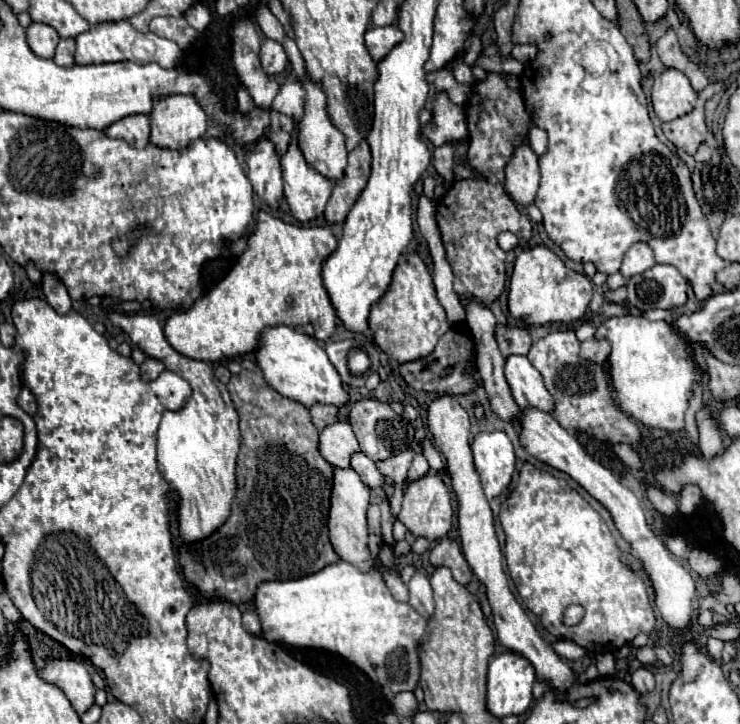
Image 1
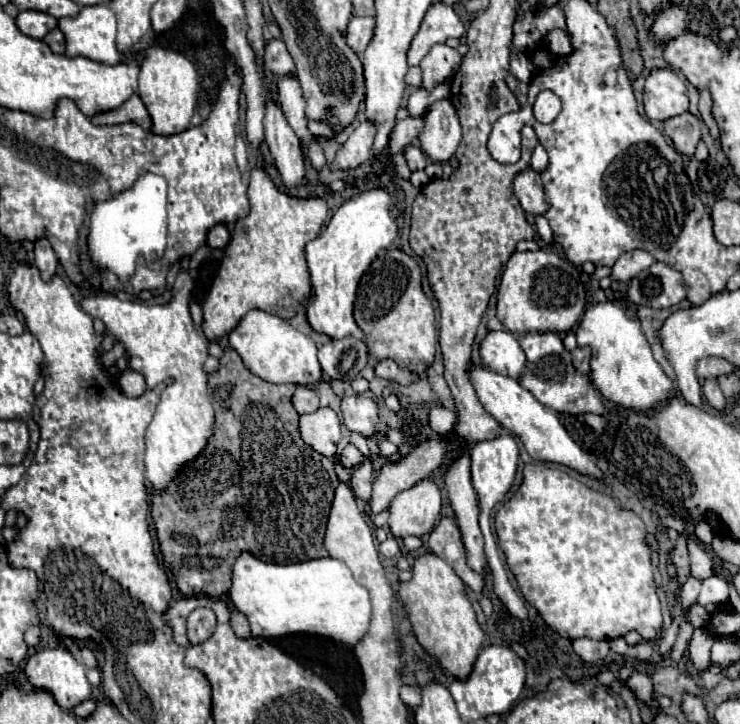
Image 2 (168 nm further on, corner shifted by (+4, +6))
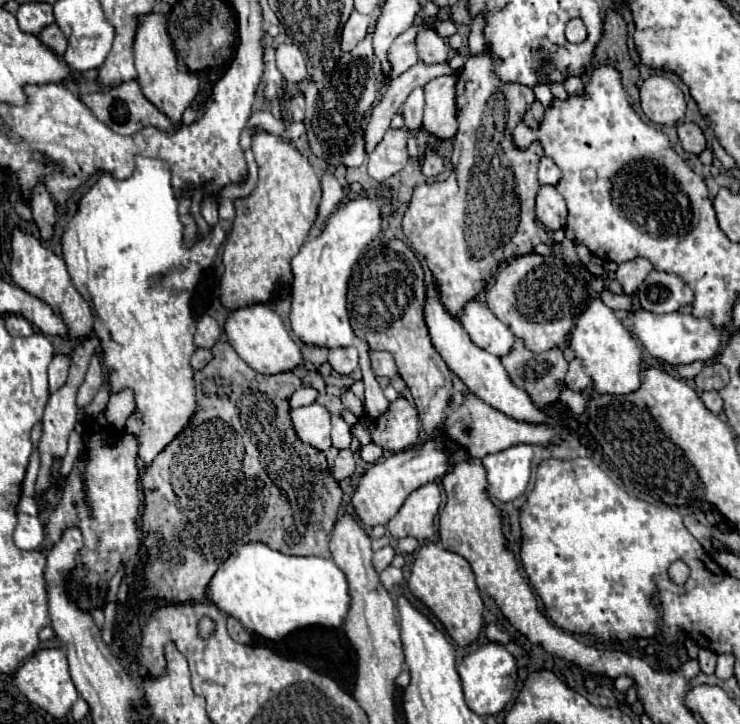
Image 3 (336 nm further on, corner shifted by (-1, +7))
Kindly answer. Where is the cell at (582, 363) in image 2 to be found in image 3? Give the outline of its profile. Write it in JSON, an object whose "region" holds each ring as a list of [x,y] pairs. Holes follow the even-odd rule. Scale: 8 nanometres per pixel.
{"region":[[[574,359],[574,361],[570,363],[568,373],[566,373],[566,377],[564,377],[564,383],[566,383],[568,389],[578,391],[578,393],[582,393],[582,391],[588,389],[590,377],[584,373],[584,367],[582,367],[582,363],[580,363],[578,359]]]}

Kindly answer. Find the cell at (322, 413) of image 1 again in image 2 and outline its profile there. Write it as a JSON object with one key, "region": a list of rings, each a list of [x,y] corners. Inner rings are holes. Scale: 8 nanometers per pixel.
{"region":[[[297,386],[295,394],[293,394],[293,406],[299,414],[311,414],[311,412],[319,410],[319,396],[313,388]]]}

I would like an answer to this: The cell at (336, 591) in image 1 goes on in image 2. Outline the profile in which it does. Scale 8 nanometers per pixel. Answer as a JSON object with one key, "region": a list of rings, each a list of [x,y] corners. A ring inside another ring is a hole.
{"region":[[[241,554],[239,560],[233,566],[233,586],[229,590],[229,598],[233,606],[243,612],[251,624],[251,636],[263,636],[263,638],[277,638],[285,634],[317,634],[327,636],[337,642],[355,646],[361,642],[361,638],[367,634],[369,622],[371,622],[371,602],[365,586],[359,586],[347,568],[347,564],[335,560],[335,558],[319,558],[319,560],[307,560],[299,564],[267,564],[257,560],[251,554]]]}

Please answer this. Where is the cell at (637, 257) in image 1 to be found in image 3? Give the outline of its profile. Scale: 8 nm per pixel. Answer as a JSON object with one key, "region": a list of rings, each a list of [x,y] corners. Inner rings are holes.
{"region":[[[638,257],[638,259],[632,259],[632,261],[618,265],[616,281],[622,285],[626,295],[634,295],[650,271],[652,271],[652,263],[648,259]]]}

